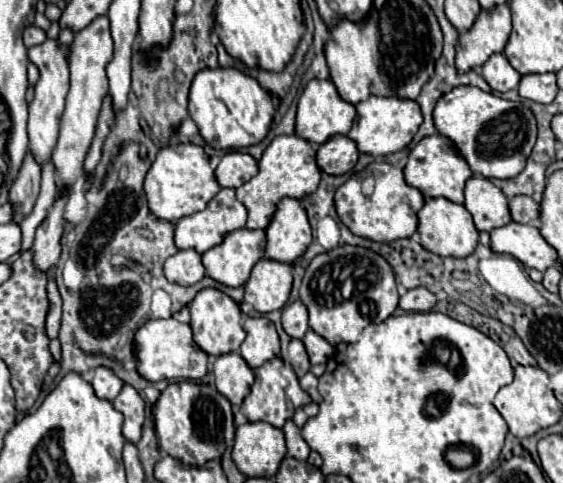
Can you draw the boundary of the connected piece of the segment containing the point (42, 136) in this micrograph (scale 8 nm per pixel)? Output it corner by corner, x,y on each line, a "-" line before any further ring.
45,40
43,44
31,46
27,50
27,56
33,64
37,64
41,78
35,84
35,100
29,104
29,120
27,120
27,132
29,132
29,152
35,158
37,164
45,164
51,160
51,152
57,144
59,136
59,118
65,108
65,96
67,96
67,48
59,46
57,40

